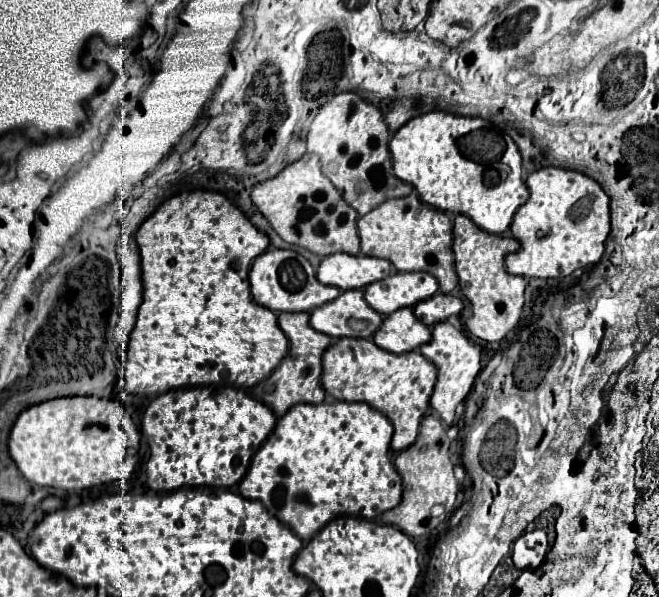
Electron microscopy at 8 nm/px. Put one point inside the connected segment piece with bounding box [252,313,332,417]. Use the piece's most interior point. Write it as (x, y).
(296, 380)

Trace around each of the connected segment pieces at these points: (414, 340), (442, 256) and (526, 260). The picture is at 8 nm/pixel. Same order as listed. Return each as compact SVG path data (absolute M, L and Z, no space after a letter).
M398 309L390 317L384 317L380 329L374 333L374 343L390 353L412 351L430 341L430 327L416 319L412 309Z
M410 193L402 199L386 199L370 213L358 219L358 233L362 243L362 253L372 257L382 257L390 261L398 271L428 271L440 283L442 291L452 291L458 283L458 275L454 271L454 253L452 253L452 217L436 207L430 207L420 201L416 193Z
M542 167L538 171L532 171L526 179L530 197L528 201L516 211L512 221L512 235L518 239L520 249L506 255L506 269L512 275L522 277L566 277L572 271L598 263L604 255L604 243L610 233L610 199L602 191L602 187L584 173L572 171L572 169L560 169L560 167Z

